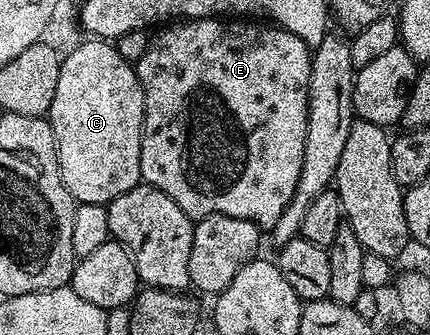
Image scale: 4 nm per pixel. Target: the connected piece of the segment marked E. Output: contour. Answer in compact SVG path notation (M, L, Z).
M208 18L205 20L184 19L182 22L172 23L170 26L164 27L159 31L163 30L164 32L159 32L156 36L152 35L150 37L145 54L141 54L141 58L134 61L133 64L137 78L143 87L143 137L141 138L141 174L143 175L143 180L150 184L151 187L161 190L165 194L169 194L169 198L173 198L173 202L177 202L177 206L181 206L181 210L185 210L185 214L190 216L192 221L198 222L205 216L225 214L233 218L245 218L249 222L259 225L260 229L270 230L277 222L277 218L281 218L281 210L285 210L285 206L289 204L295 193L297 178L301 174L301 162L305 158L305 134L307 133L307 111L309 110L309 70L311 69L312 49L308 48L305 42L301 42L301 38L297 38L297 34L280 28L274 23L248 22L243 18Z

